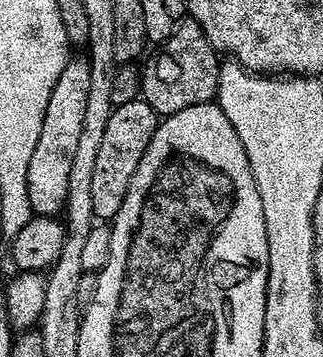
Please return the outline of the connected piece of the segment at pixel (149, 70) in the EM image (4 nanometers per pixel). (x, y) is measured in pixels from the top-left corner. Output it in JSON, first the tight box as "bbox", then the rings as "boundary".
{"bbox":[140,18,222,118],"boundary":[[[191,18],[182,20],[175,34],[171,34],[171,38],[167,38],[164,44],[154,52],[157,53],[149,61],[148,59],[144,61],[145,68],[143,66],[140,69],[140,99],[148,102],[157,111],[158,117],[164,118],[171,114],[179,114],[179,110],[187,110],[187,106],[208,104],[216,97],[222,61],[219,59],[217,49],[211,46],[207,34],[203,34],[199,22]]]}

